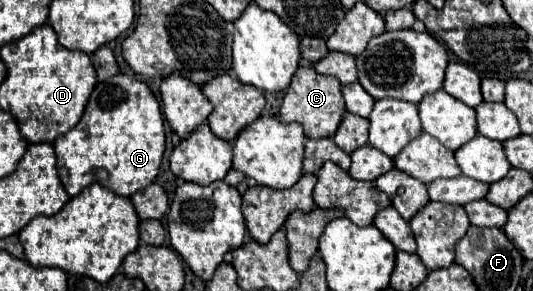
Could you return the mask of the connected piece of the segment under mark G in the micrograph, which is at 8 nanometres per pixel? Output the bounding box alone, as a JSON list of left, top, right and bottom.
[54,74,166,196]

